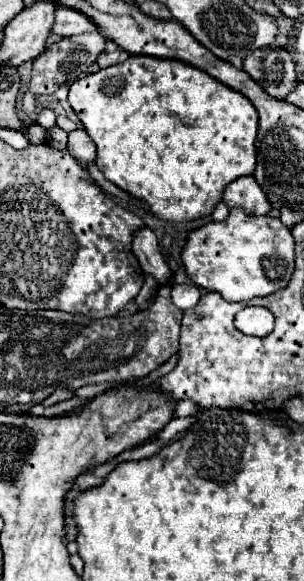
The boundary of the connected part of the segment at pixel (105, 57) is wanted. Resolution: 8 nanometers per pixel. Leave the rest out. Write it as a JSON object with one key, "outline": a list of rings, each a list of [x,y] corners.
{"outline":[[[110,38],[106,40],[106,50],[102,54],[98,54],[98,68],[106,68],[106,66],[112,66],[112,64],[118,64],[118,62],[124,62],[130,54],[126,50],[120,50],[118,44],[114,44]]]}

